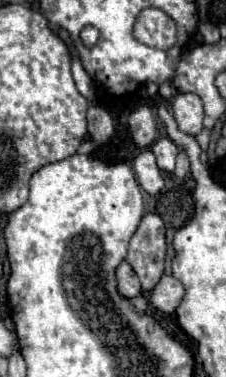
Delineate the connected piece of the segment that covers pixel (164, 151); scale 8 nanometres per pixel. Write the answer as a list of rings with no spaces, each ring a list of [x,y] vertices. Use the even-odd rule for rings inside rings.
[[[159,138],[151,144],[151,150],[153,154],[157,156],[157,166],[165,172],[173,172],[175,168],[175,158],[179,154],[179,146],[171,140],[171,138]]]

